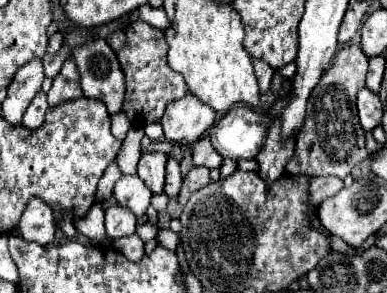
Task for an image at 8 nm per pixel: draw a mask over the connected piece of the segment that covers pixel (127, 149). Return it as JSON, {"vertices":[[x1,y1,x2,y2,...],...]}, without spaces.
{"vertices":[[131,127,127,137,123,139,123,145,121,145,121,151,119,151,119,157,117,157,121,173,129,175,129,173,137,171,137,163,139,163,139,157,141,157,141,137,143,135,145,135,143,127]]}

